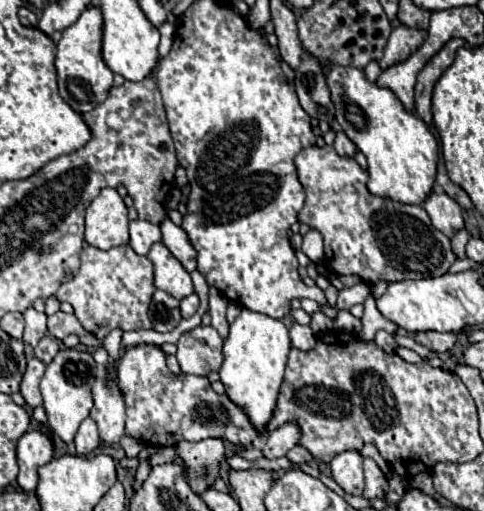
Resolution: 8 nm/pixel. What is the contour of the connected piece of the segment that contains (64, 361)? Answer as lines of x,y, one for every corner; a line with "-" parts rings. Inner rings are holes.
62,349
46,367
46,373
40,383
40,391
44,397
44,409
48,415
50,429
64,441
72,443
78,431
78,425
88,417
92,409
92,385
96,379
96,361
86,349

